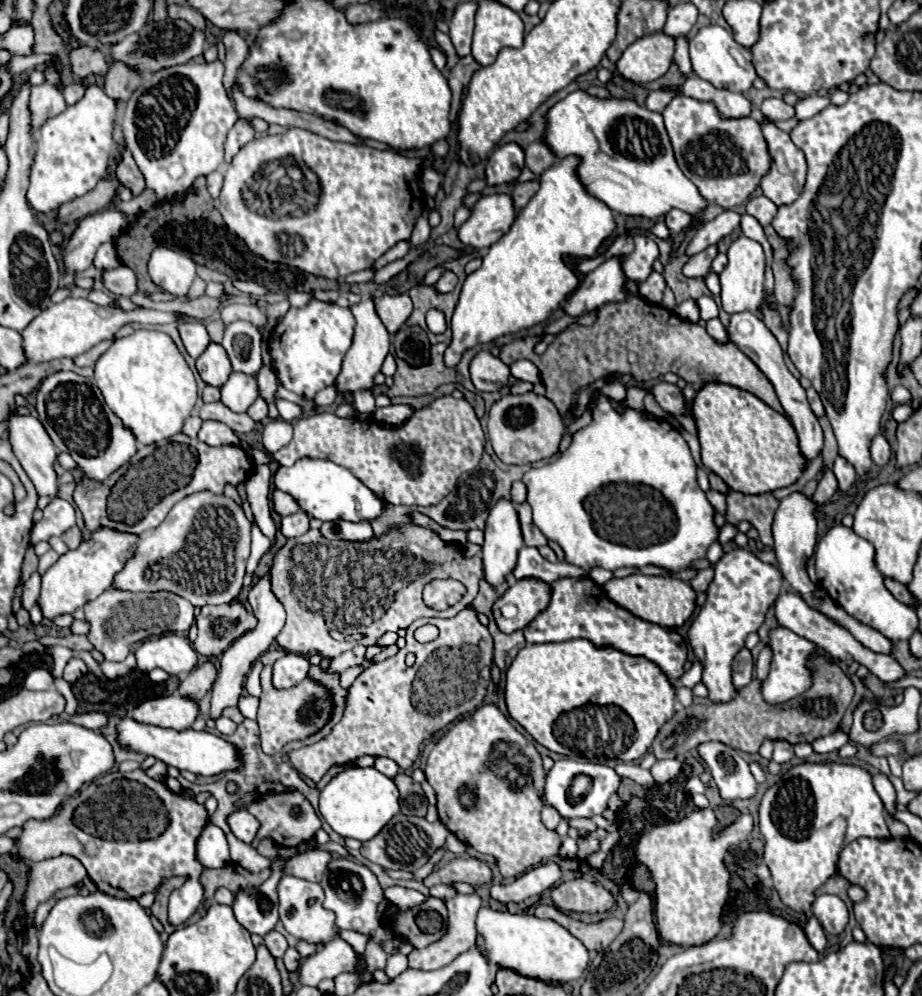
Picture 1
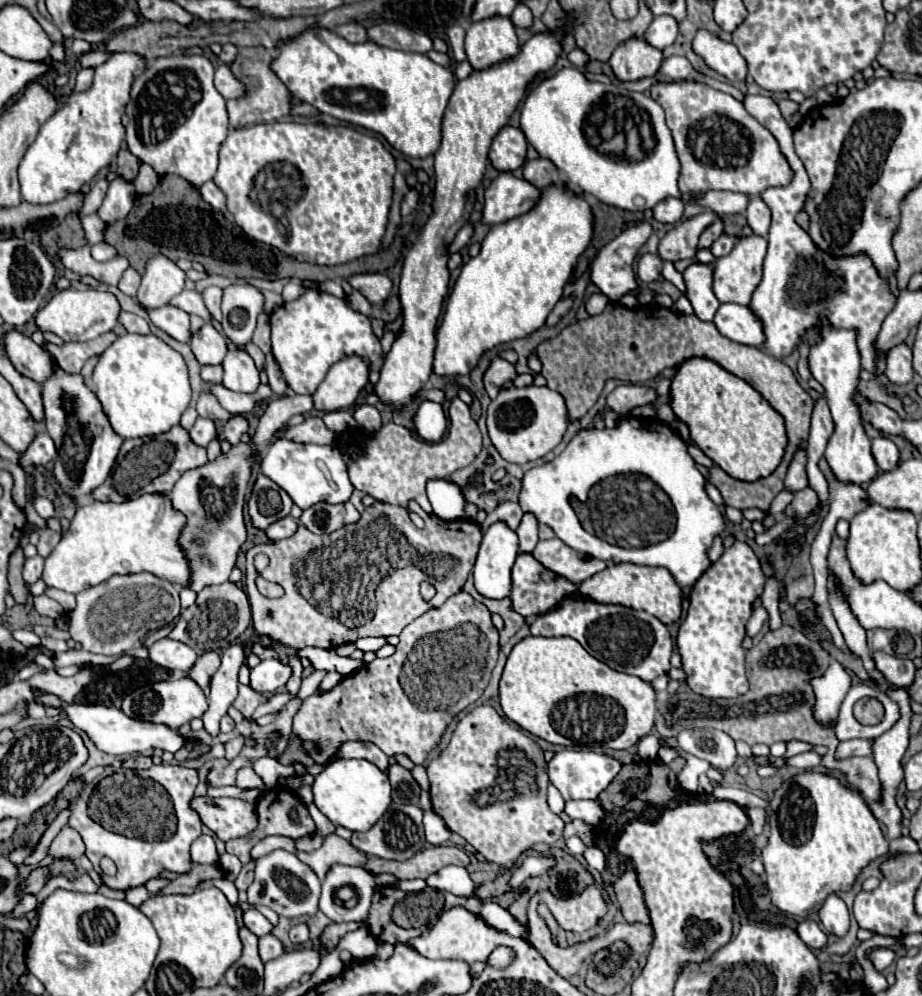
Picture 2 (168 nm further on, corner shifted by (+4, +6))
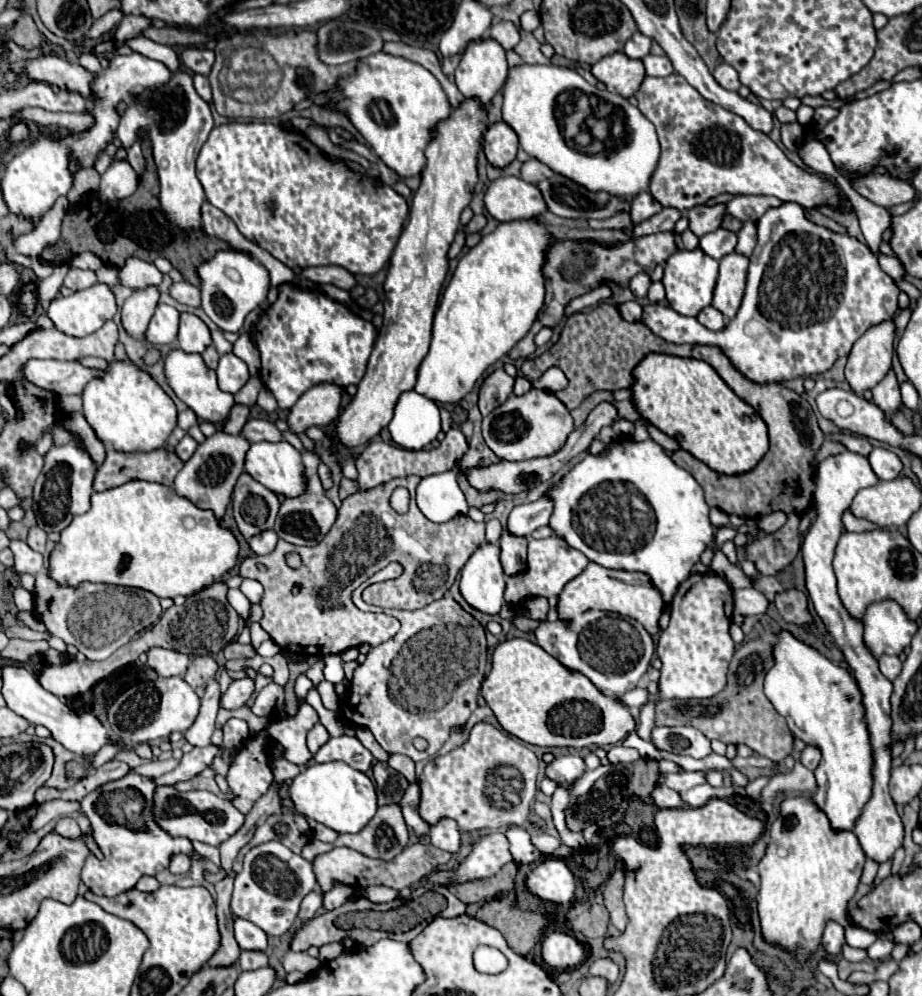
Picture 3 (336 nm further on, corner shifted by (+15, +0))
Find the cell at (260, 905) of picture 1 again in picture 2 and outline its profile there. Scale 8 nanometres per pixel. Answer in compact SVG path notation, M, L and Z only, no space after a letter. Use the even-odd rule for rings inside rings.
M256 909L244 911L242 919L244 919L244 925L246 925L254 935L258 935L258 937L262 937L262 935L266 935L266 933L272 931L272 923L270 923L260 911L256 911Z

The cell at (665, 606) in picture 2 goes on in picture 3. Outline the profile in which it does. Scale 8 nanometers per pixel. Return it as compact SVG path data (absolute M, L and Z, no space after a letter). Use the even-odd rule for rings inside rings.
M589 563L585 567L585 573L581 573L581 577L575 577L573 581L569 581L569 585L565 585L565 589L559 593L557 615L561 621L571 621L573 617L577 617L589 609L613 611L619 615L633 617L651 633L653 641L659 639L657 621L659 621L661 611L663 611L663 599L645 573L613 571L613 569L605 569L603 565Z

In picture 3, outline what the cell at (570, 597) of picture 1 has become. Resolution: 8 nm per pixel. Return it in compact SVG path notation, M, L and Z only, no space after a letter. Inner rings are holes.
M587 611L573 621L543 621L535 629L535 637L539 647L569 671L579 671L589 677L605 695L621 695L635 689L653 657L651 635L641 623L605 611Z

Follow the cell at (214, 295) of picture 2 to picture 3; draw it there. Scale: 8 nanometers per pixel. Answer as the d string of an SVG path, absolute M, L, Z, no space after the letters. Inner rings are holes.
M181 281L181 283L173 283L169 287L169 295L179 301L179 303L185 303L185 305L191 305L191 307L199 307L201 305L201 293L197 287L193 287L191 283L187 281Z

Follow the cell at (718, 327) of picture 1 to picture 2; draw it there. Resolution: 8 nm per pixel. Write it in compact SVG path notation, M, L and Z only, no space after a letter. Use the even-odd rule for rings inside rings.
M690 265L684 271L684 281L688 287L686 297L690 299L694 313L702 321L712 321L720 303L712 291L712 265Z

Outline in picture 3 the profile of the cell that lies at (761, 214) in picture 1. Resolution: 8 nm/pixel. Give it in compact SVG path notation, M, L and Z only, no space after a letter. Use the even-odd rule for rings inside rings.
M745 221L737 235L739 235L739 243L737 243L735 251L745 255L745 257L751 257L755 245L757 245L757 227L755 227L755 223L753 221Z

